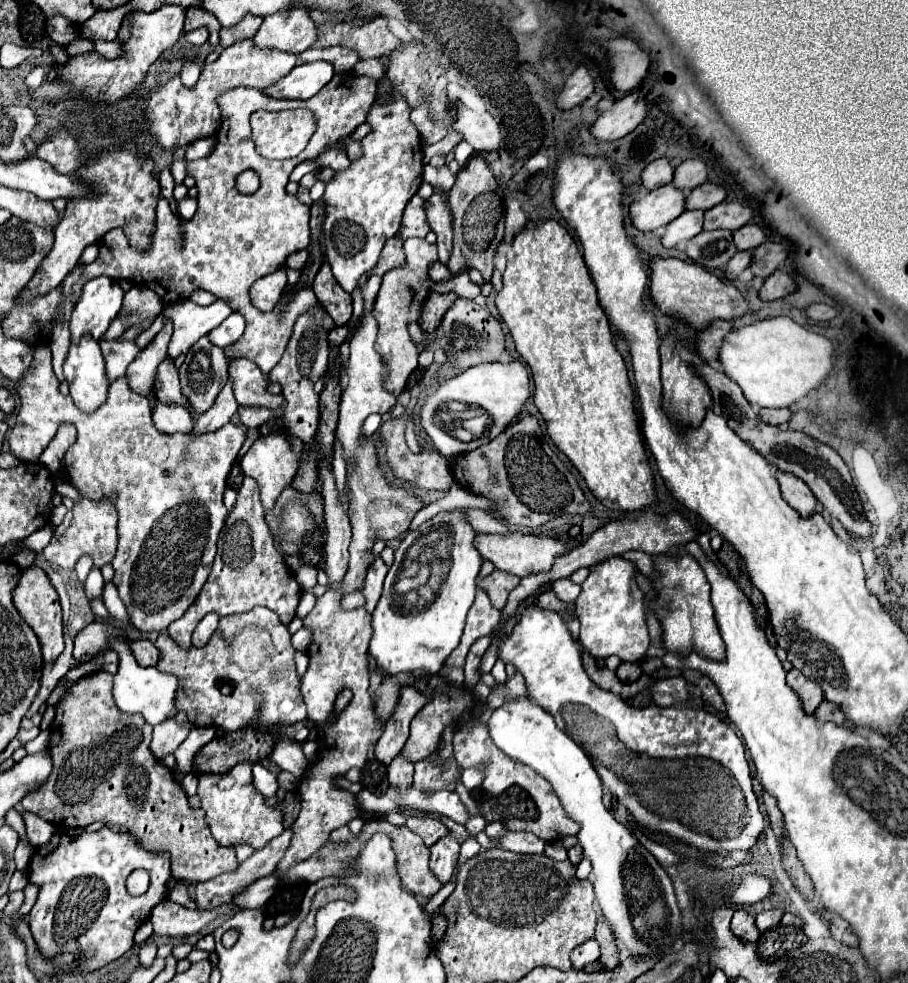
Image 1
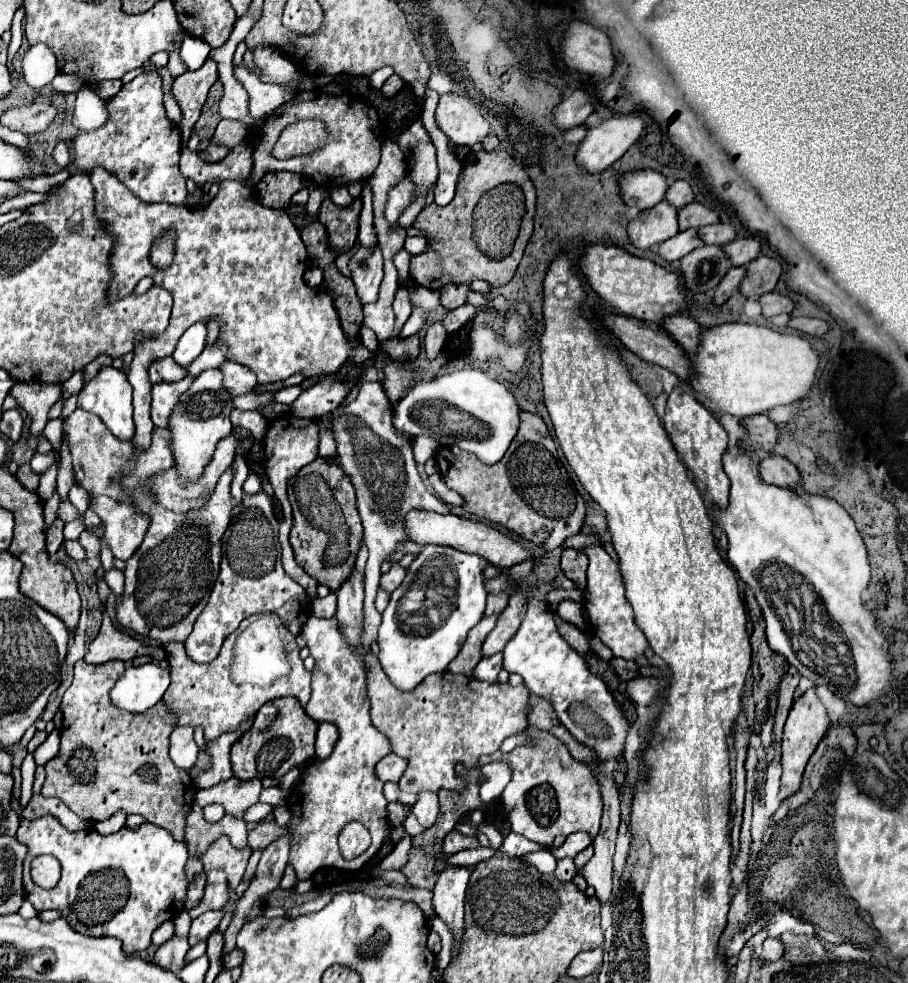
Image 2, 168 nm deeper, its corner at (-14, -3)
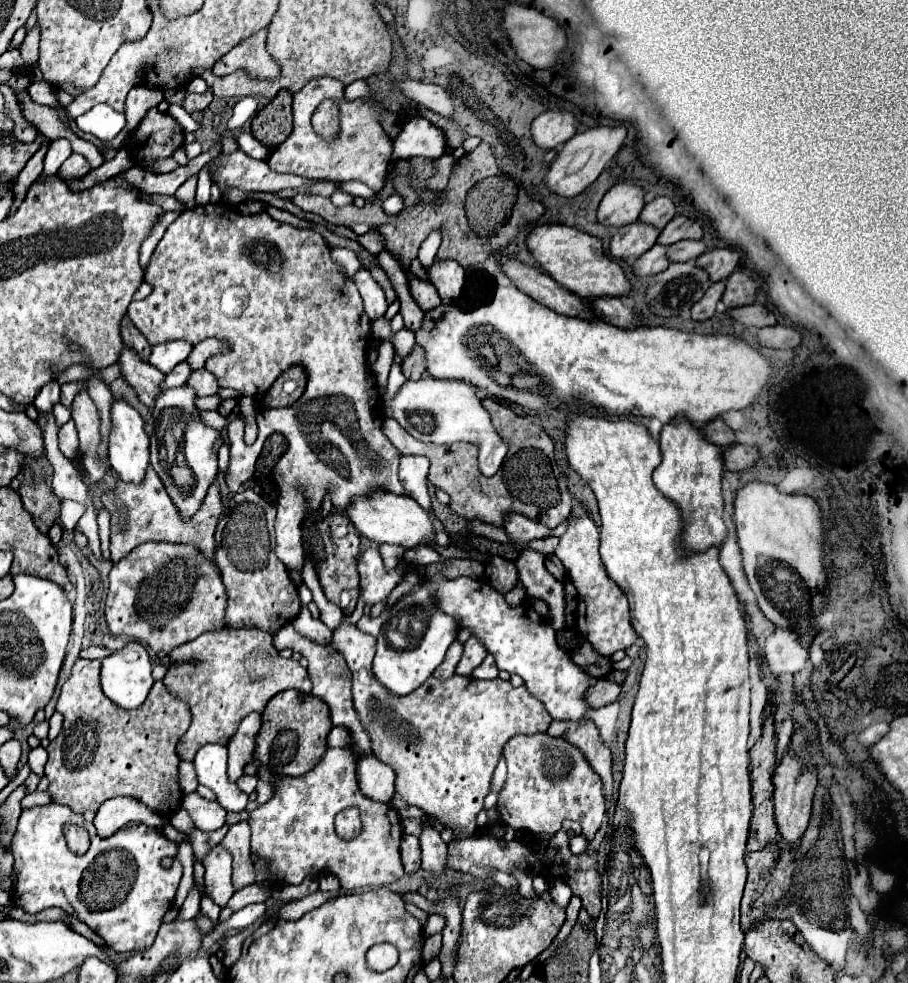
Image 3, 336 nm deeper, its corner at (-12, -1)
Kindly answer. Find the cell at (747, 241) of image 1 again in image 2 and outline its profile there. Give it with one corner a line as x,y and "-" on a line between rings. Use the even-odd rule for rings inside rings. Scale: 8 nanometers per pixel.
740,238
740,240
726,244
722,250
728,256
732,266
746,266
750,260
758,256
760,242
756,238

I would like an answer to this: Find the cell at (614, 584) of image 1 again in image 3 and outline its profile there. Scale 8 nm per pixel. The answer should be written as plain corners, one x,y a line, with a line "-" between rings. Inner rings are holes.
580,506
576,510
576,518
568,520
568,530
564,532
564,536
560,536
560,544
554,554
564,564
568,578
578,592
578,620
576,620
578,630
596,648
598,654
612,656
618,650
628,650
636,642
638,634
630,626
628,598
614,582
610,582
610,578
604,572
598,544
600,544
600,532
592,522
590,512

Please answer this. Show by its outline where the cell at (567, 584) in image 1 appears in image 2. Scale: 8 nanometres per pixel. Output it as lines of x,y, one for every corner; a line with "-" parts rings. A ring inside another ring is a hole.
552,590
552,592
548,594
548,606
550,606
552,612
556,610
556,606
558,606
558,602
560,602
562,598
582,600
582,594
576,594
576,590

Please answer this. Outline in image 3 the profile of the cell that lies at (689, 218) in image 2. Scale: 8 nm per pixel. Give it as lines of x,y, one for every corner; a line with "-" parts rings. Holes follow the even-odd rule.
676,216
662,230
658,244
674,244
674,242
686,240
686,238
692,238
692,240
702,238
702,226
696,220
690,220
686,216

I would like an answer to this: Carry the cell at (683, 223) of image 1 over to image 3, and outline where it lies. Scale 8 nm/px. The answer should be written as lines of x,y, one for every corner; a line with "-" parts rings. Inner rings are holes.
654,244
646,254
642,254
636,264
634,264
634,272
638,276
652,276
662,272
670,262
666,260
666,252
670,246
662,246
662,244

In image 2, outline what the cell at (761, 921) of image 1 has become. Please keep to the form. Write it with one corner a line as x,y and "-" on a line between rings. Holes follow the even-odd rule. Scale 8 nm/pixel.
768,938
762,946
762,954
760,958
764,962
770,962
770,960
780,960
784,954
784,948
782,948
782,942
778,938

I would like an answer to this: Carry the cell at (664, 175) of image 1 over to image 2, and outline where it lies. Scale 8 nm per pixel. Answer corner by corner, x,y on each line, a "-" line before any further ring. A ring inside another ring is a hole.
630,170
618,178
622,202
638,210
654,208
662,202
668,186
666,178
656,170

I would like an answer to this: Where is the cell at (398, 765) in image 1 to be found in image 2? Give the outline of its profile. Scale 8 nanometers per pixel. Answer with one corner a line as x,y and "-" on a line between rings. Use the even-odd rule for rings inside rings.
418,794
418,802
414,804
412,812
416,814
420,826
424,826
424,830
428,830
430,826
434,826
436,818
438,818
438,796
436,794

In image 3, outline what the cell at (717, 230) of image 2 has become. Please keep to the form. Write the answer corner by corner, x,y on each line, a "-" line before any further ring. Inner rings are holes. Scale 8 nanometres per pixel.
680,240
674,246
670,246
668,256
672,262
686,262
698,258
700,254
704,254
704,250
706,250
704,240

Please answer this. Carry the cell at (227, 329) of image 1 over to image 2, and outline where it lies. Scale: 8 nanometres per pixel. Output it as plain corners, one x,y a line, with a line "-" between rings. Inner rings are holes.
218,340
218,342
214,342
212,346
208,346
196,360
192,360
188,366
184,366
184,370
186,370
186,376
190,376
190,378
196,378
200,372
204,372
204,370
210,370
210,368
218,368
226,358
224,358
224,350
226,350
226,346

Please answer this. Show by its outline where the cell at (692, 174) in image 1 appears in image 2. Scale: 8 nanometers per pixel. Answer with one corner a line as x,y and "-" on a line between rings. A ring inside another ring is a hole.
676,180
676,182
668,188
668,192
666,192
666,196
664,196
664,202
668,202
670,206
674,206
676,210
684,208
684,206
690,204
692,200
694,200
692,186
690,186
686,180

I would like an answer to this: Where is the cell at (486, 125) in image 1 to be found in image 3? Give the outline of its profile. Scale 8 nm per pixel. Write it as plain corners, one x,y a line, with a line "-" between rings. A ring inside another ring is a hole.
406,80
400,84
400,90
412,98
414,102
426,106
428,110
444,116
444,118
454,118
454,102
450,98
450,94
438,86
438,84
422,84
422,82
414,82
414,80

